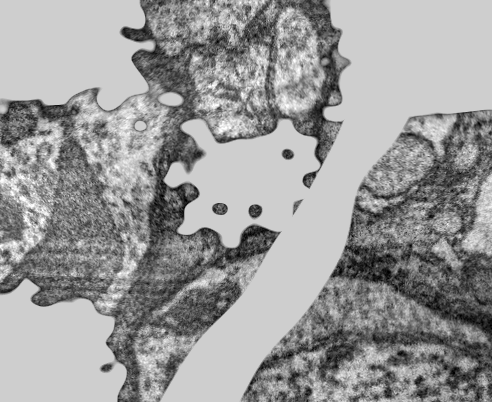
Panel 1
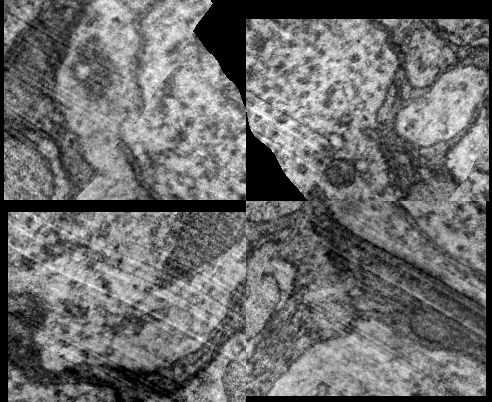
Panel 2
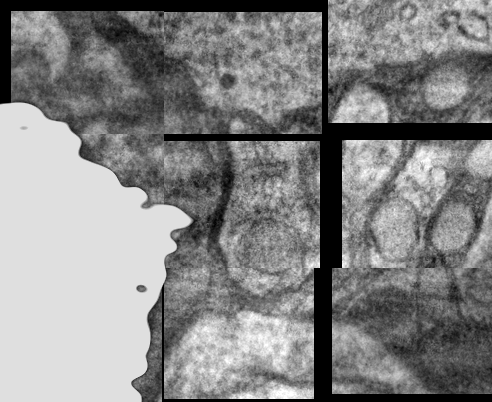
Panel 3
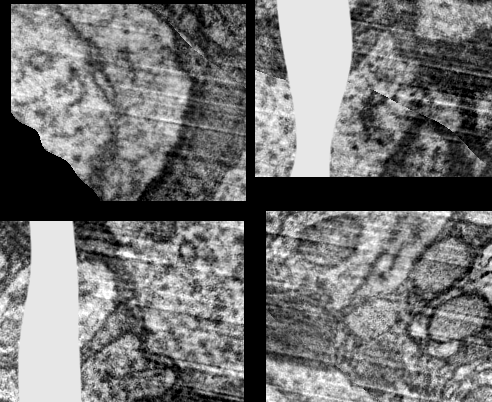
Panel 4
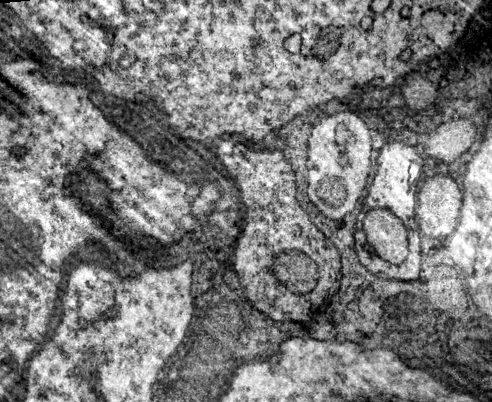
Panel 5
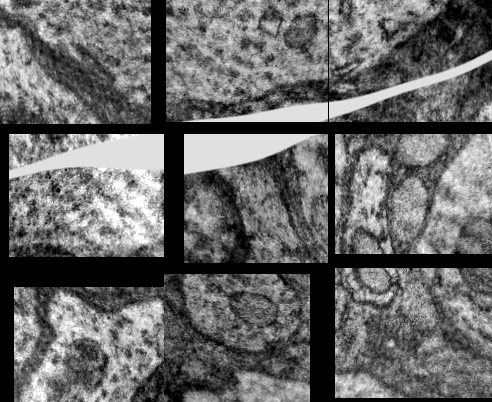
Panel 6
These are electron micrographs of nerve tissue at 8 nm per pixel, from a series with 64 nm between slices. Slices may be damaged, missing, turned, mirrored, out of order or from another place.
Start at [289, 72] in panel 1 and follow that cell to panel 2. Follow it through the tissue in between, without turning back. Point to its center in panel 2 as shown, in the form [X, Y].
[447, 109]

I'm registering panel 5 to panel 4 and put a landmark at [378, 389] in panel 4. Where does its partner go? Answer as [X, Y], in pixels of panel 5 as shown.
[392, 335]

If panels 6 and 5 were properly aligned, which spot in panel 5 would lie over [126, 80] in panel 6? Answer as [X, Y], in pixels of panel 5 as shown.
[178, 118]

